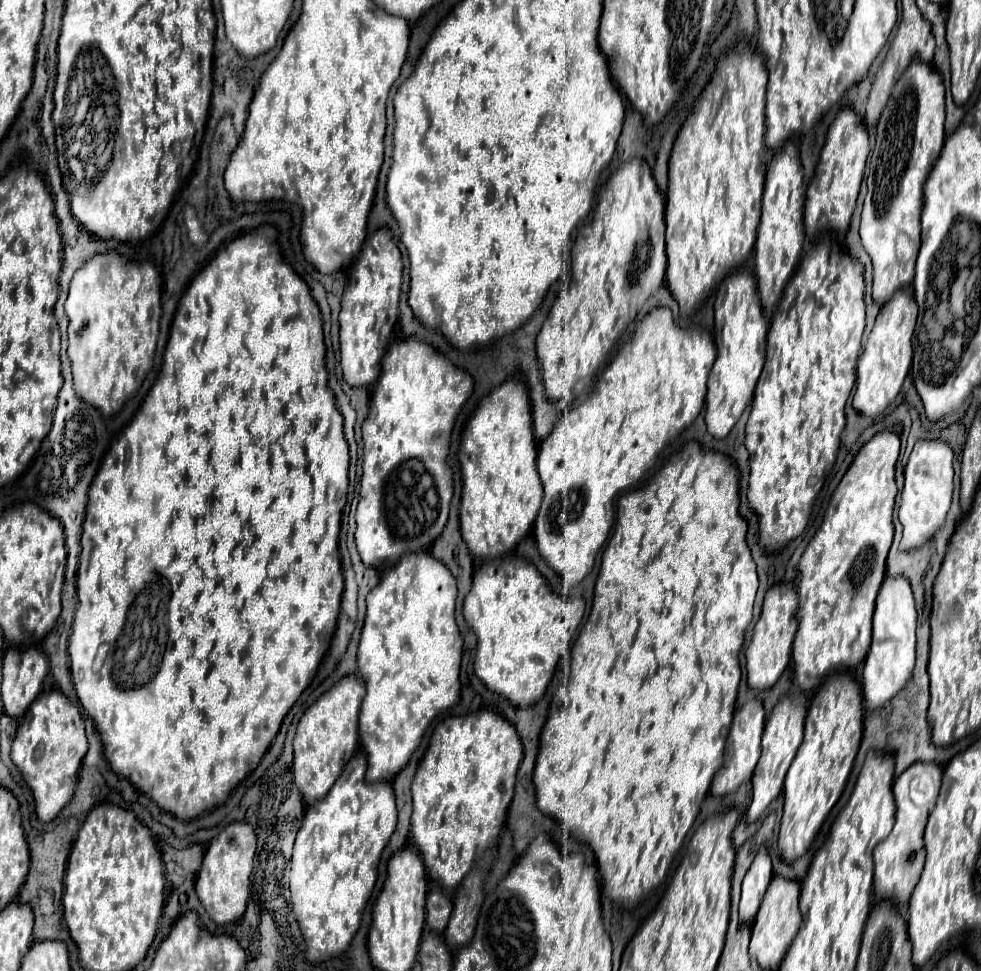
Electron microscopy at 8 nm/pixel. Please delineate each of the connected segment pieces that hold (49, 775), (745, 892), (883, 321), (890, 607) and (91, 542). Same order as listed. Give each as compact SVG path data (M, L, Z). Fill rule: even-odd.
M60 689L38 695L34 705L30 705L26 715L20 719L20 727L12 743L12 761L34 793L36 815L42 823L52 821L72 799L78 769L86 751L88 741L78 705L74 705Z
M760 847L744 881L742 881L742 899L740 899L740 921L752 923L760 907L762 895L772 879L772 863L766 853L766 847Z
M910 287L900 289L894 293L886 305L882 305L874 329L868 337L868 343L864 345L864 353L858 359L856 367L856 393L852 399L852 405L862 415L874 417L882 413L894 397L900 393L900 387L908 375L910 363L912 363L912 333L918 317L918 305L914 301L914 293Z
M886 575L876 597L876 611L872 619L872 645L864 659L862 691L868 709L884 707L910 679L914 669L914 647L916 647L916 609L912 589L906 577Z
M258 227L254 231L248 231L232 241L228 241L222 249L216 251L216 255L210 259L210 263L206 267L202 267L202 271L190 281L190 285L186 287L178 307L176 307L176 315L170 327L170 339L166 343L166 351L164 351L164 361L162 361L162 369L160 375L154 383L154 387L150 389L150 393L146 395L142 409L134 415L134 419L124 427L124 431L112 441L108 453L104 455L100 469L90 485L88 491L88 507L86 507L86 519L84 519L84 533L82 533L82 553L80 553L80 567L76 573L76 595L78 595L78 611L72 623L72 635L70 635L70 645L68 645L68 653L70 653L70 663L72 663L72 681L76 687L76 695L84 707L84 711L90 715L90 719L96 723L96 731L100 733L100 739L104 743L104 755L110 763L110 767L130 779L136 787L140 787L148 797L152 797L162 809L174 813L178 819L194 819L200 813L212 809L214 805L222 805L230 791L250 773L256 769L256 765L260 763L262 755L266 753L266 749L270 747L272 739L276 737L280 723L284 719L284 715L290 711L290 707L296 703L296 699L302 695L302 691L308 687L308 683L312 681L320 659L324 657L326 649L330 647L330 639L336 627L336 619L338 619L338 611L340 611L340 597L342 597L342 587L344 587L344 579L342 579L342 569L340 569L340 553L338 553L338 533L340 533L340 515L342 515L342 507L346 505L346 493L348 493L348 445L342 433L342 415L336 409L334 403L334 393L328 389L328 373L326 373L326 361L324 361L324 337L322 337L322 319L318 313L318 305L310 295L308 285L294 273L294 269L284 261L280 247L278 247L278 231L274 227ZM106 643L110 647L108 657L104 661L104 665L100 669L94 667L94 659L96 659L96 651L98 647Z

